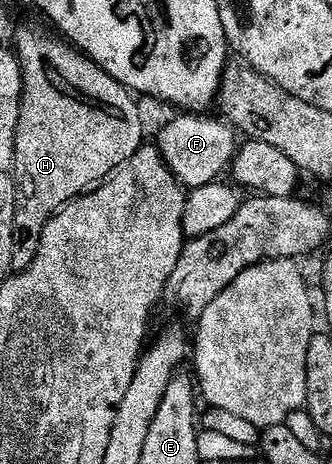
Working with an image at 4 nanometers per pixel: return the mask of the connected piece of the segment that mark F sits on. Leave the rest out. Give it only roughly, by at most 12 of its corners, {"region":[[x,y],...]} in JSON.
{"region":[[170,118],[155,146],[186,189],[218,182],[239,139],[220,118]]}

